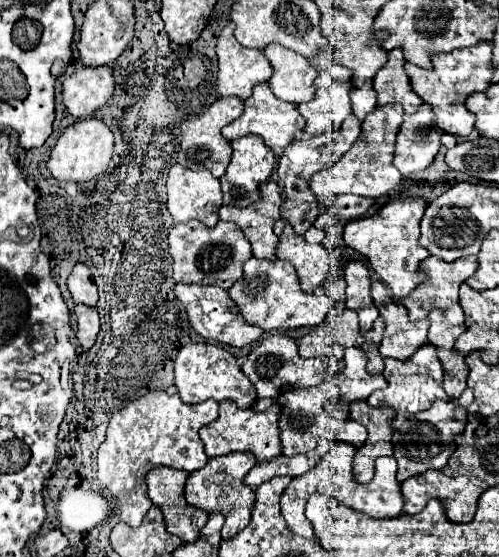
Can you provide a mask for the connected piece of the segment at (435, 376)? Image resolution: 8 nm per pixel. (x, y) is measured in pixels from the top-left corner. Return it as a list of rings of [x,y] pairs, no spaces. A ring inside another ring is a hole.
[[[423,345],[421,349],[417,349],[415,355],[407,363],[401,363],[401,361],[395,361],[395,359],[385,359],[383,377],[387,379],[387,389],[371,393],[367,403],[369,403],[369,407],[391,407],[391,409],[395,409],[393,429],[399,429],[415,413],[431,407],[431,403],[435,399],[449,399],[445,395],[443,387],[441,387],[443,367],[437,359],[437,349],[431,347],[431,345]]]

